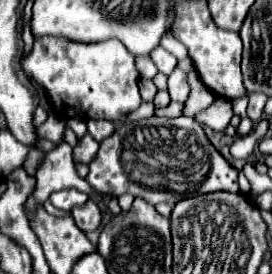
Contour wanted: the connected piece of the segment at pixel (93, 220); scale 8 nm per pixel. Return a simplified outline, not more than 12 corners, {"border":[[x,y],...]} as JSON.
{"border":[[90,198],[72,210],[72,218],[82,232],[100,226],[102,214]]}

